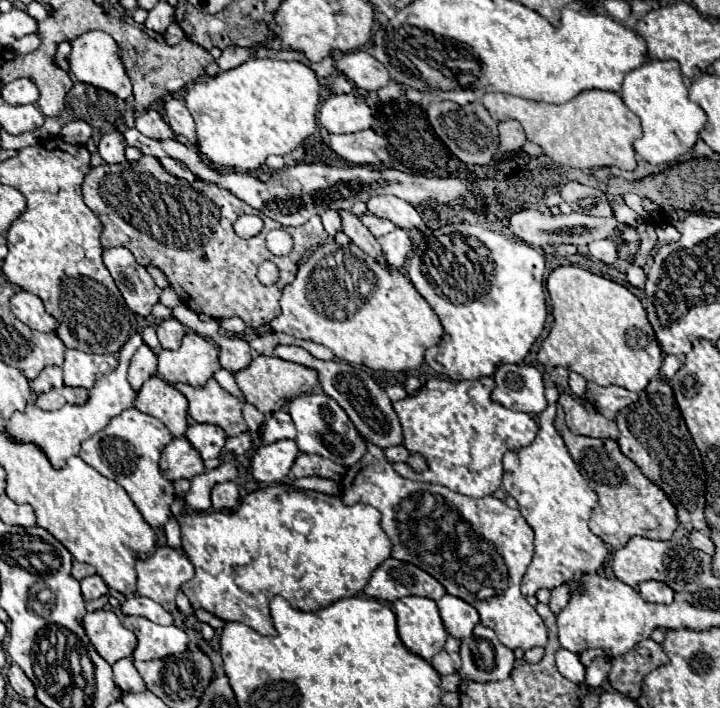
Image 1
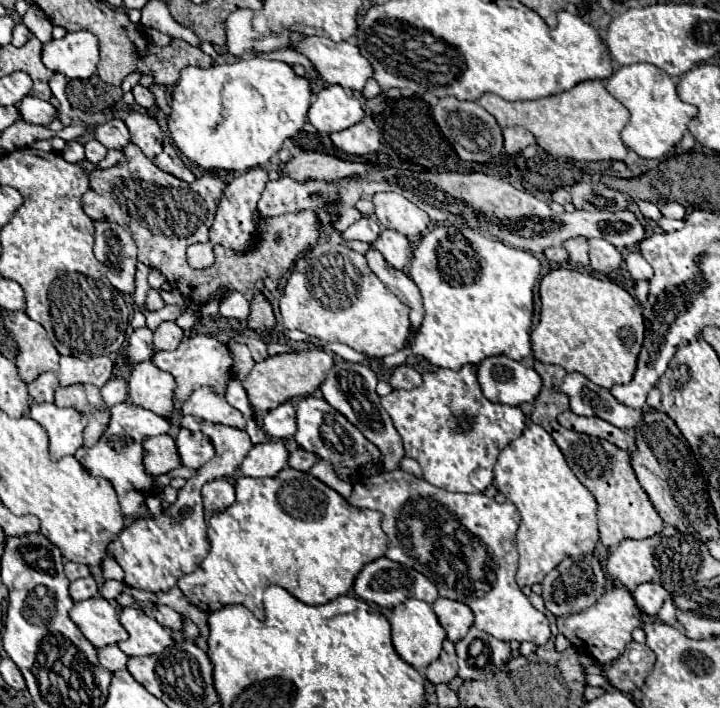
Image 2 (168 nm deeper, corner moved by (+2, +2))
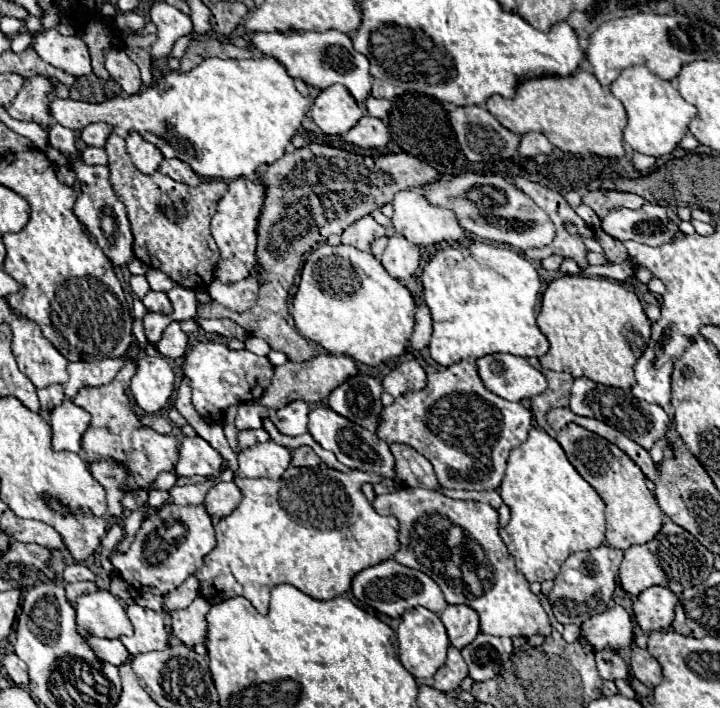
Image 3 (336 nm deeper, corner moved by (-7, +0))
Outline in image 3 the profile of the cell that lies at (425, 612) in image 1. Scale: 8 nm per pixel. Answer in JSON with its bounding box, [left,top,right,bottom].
[396,606,450,678]

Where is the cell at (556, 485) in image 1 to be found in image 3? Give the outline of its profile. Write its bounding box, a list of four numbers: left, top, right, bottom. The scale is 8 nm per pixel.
[498,427,606,582]

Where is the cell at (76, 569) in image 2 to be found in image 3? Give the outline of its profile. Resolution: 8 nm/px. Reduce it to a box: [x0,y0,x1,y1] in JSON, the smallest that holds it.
[64,564,96,582]

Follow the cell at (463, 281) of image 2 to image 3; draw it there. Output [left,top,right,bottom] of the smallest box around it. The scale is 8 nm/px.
[422,242,548,366]

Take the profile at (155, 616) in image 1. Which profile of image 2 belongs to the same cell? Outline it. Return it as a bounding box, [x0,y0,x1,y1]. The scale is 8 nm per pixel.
[152,605,183,630]

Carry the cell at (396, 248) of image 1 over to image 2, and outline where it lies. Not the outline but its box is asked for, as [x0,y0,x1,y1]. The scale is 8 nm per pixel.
[373,230,411,270]

